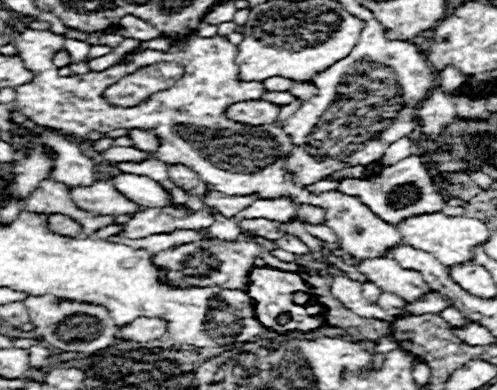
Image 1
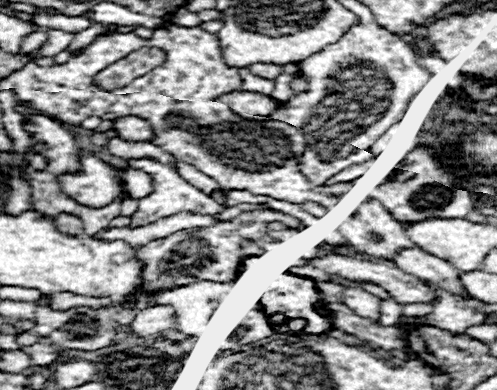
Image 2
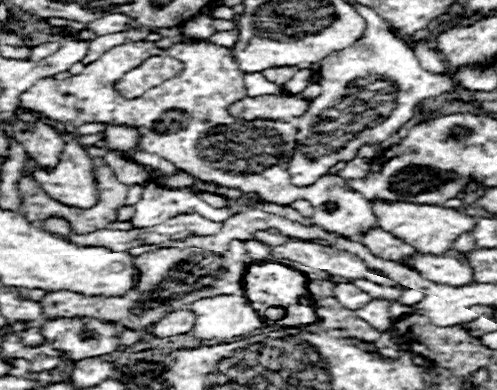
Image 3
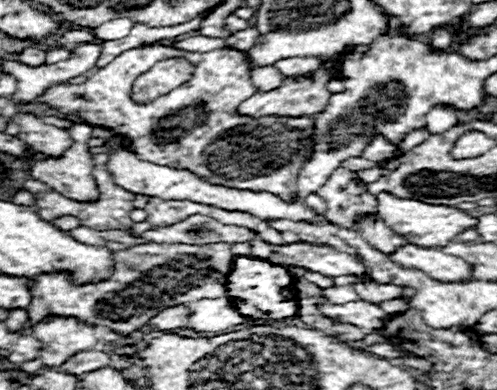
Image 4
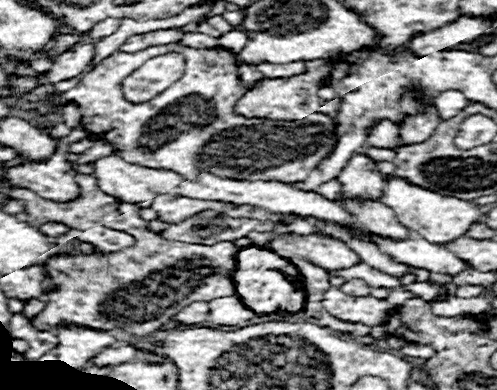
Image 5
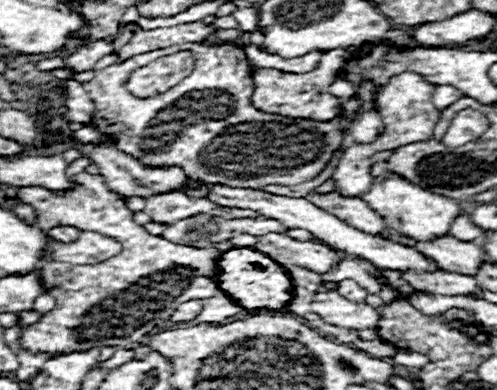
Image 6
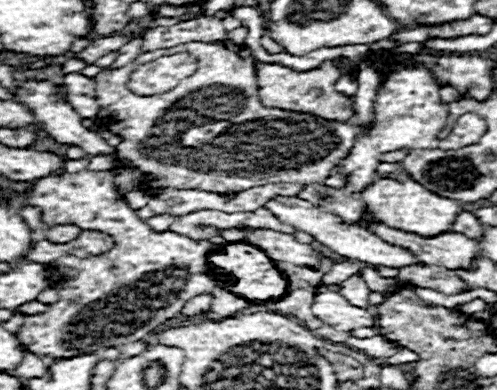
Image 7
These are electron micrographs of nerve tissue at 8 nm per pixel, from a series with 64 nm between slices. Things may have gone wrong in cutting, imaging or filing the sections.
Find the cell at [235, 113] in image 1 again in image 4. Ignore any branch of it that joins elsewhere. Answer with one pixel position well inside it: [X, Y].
[308, 95]

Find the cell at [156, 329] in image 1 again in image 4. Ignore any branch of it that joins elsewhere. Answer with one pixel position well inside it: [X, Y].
[175, 318]

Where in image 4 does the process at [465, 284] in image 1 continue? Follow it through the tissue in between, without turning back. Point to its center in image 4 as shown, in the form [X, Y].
[435, 264]

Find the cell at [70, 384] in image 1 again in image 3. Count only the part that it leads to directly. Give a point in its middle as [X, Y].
[89, 376]

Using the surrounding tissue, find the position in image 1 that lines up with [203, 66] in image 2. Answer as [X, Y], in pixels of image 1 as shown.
[223, 77]

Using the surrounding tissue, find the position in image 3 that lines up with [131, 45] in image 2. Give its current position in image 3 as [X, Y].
[144, 56]

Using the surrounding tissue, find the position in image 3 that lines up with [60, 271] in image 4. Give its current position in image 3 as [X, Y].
[71, 280]

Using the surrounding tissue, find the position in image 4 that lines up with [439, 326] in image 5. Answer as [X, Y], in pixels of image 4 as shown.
[437, 337]

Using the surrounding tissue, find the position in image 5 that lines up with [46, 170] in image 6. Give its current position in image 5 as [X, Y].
[42, 172]

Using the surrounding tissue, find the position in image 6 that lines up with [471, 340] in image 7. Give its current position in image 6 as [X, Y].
[473, 343]

